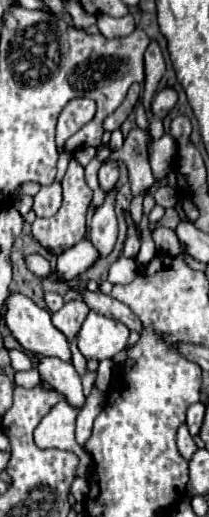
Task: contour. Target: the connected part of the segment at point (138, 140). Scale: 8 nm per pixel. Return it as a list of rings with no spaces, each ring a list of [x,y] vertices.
[[[134,127],[124,139],[124,147],[112,153],[112,159],[124,161],[128,167],[132,195],[144,193],[156,181],[148,163],[148,141],[150,133],[142,131],[140,127]]]

